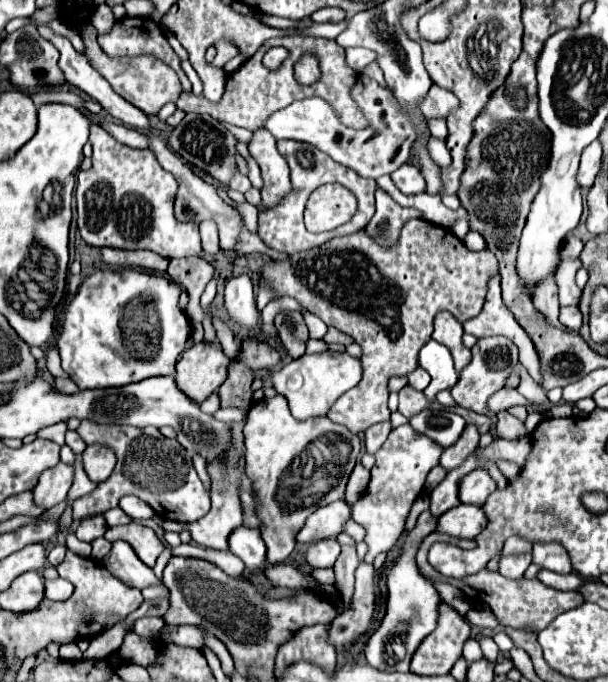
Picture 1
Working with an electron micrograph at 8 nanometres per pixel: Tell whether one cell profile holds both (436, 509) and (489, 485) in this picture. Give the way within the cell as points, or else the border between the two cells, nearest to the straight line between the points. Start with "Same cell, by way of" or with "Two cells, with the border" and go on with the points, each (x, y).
Two cells, with the border (460, 504), (458, 497), (459, 482), (462, 481), (462, 479), (467, 474), (470, 474), (473, 470), (478, 470), (481, 468)

